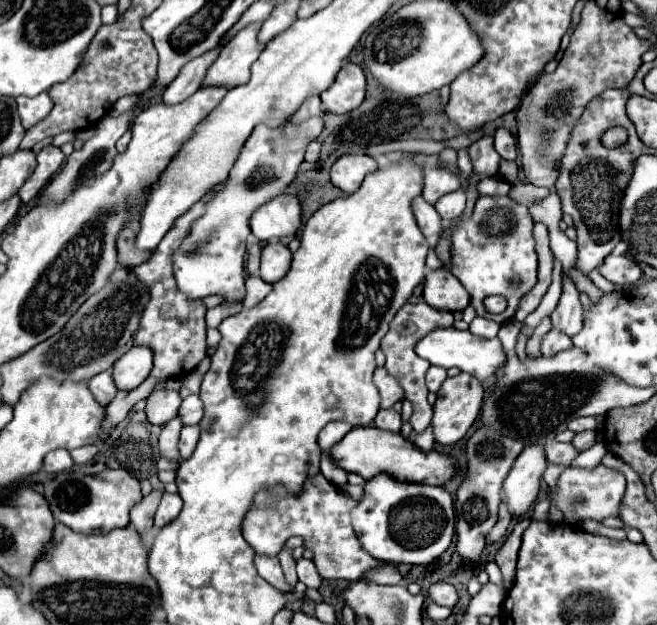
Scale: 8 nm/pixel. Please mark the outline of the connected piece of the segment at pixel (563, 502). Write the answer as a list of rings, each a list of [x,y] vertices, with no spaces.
[[[601,463],[599,467],[593,469],[567,467],[557,481],[557,493],[551,491],[549,497],[551,503],[563,511],[565,523],[579,523],[583,519],[603,521],[609,515],[617,515],[617,507],[623,493],[625,493],[625,475]]]

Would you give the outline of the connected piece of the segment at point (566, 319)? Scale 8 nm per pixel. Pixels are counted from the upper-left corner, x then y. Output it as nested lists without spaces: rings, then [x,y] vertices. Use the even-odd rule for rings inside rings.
[[[563,279],[563,295],[557,309],[551,313],[551,329],[563,331],[565,335],[577,335],[583,327],[583,309],[579,303],[579,291],[569,279]]]

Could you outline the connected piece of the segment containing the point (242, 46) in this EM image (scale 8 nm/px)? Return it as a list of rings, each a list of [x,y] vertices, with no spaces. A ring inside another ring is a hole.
[[[251,23],[243,27],[221,51],[219,59],[207,71],[203,85],[223,85],[223,87],[237,87],[249,81],[249,67],[265,49],[259,43],[259,27],[263,23]]]

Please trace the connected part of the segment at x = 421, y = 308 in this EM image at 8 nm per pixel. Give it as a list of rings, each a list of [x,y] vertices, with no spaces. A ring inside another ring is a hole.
[[[421,301],[421,303],[405,303],[397,311],[397,315],[393,317],[393,321],[389,323],[389,331],[383,337],[383,341],[381,341],[381,351],[387,357],[385,369],[393,377],[399,379],[399,383],[401,383],[401,387],[405,391],[405,399],[409,399],[413,403],[413,415],[411,415],[409,423],[411,423],[411,427],[413,427],[415,433],[423,433],[429,427],[433,409],[431,409],[431,405],[427,401],[427,393],[429,391],[427,391],[427,385],[425,385],[425,373],[429,369],[429,363],[423,361],[423,359],[417,359],[413,347],[415,347],[415,343],[423,335],[427,335],[435,327],[453,327],[453,313],[451,311],[439,311],[439,309],[431,307],[431,305],[427,305],[425,301]]]

